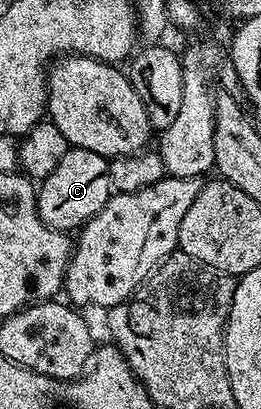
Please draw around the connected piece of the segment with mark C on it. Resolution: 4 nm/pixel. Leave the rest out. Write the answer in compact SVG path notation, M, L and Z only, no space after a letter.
M74 147L67 151L58 161L58 167L45 179L39 180L36 193L36 208L40 214L40 220L51 227L53 231L63 231L65 233L75 232L84 226L84 222L90 217L97 215L106 205L106 201L112 198L112 182L108 176L109 160L98 153L90 153L90 149Z

